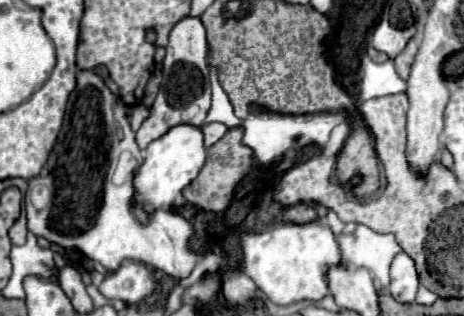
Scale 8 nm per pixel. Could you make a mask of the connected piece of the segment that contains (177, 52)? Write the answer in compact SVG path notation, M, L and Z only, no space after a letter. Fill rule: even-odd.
M197 17L181 19L169 33L167 55L163 61L163 81L157 93L157 99L151 107L151 115L143 121L137 131L137 145L145 149L151 141L161 137L171 125L187 121L193 125L203 125L205 115L211 105L211 87L209 87L209 67L205 61L207 55L207 37L205 27Z

